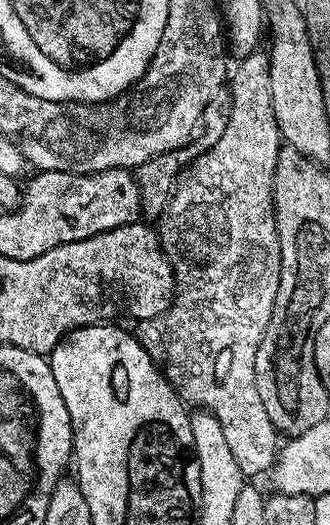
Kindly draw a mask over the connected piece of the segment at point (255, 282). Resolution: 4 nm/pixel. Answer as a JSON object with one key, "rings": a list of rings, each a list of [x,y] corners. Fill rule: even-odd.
{"rings":[[[254,51],[236,64],[237,70],[232,70],[227,81],[229,118],[223,136],[182,172],[155,225],[161,252],[173,269],[173,301],[161,317],[140,322],[135,336],[186,406],[200,407],[219,419],[239,471],[253,479],[256,473],[272,470],[279,452],[279,434],[267,419],[255,387],[255,351],[259,351],[259,339],[263,339],[279,289],[281,248],[273,218],[273,175],[283,142],[271,103],[268,56]]]}

